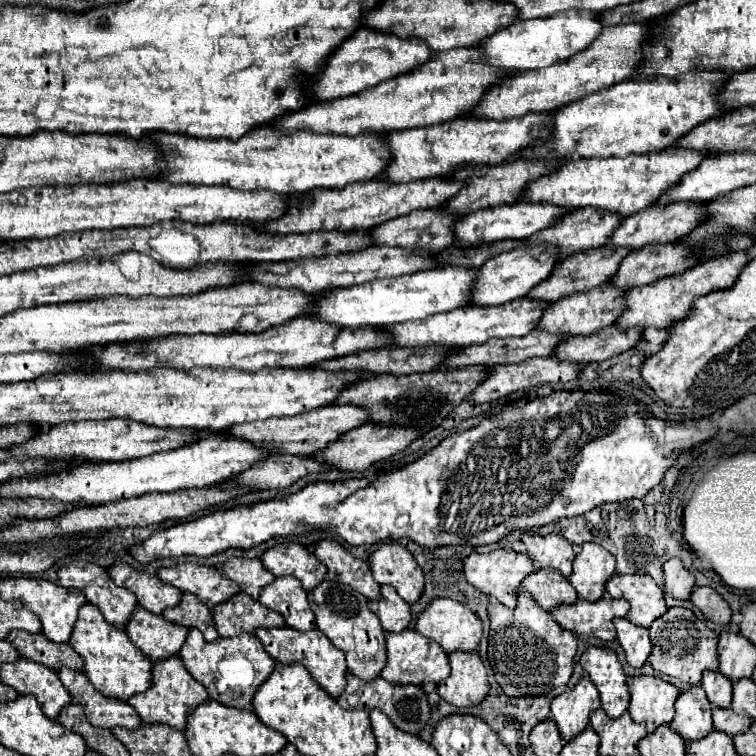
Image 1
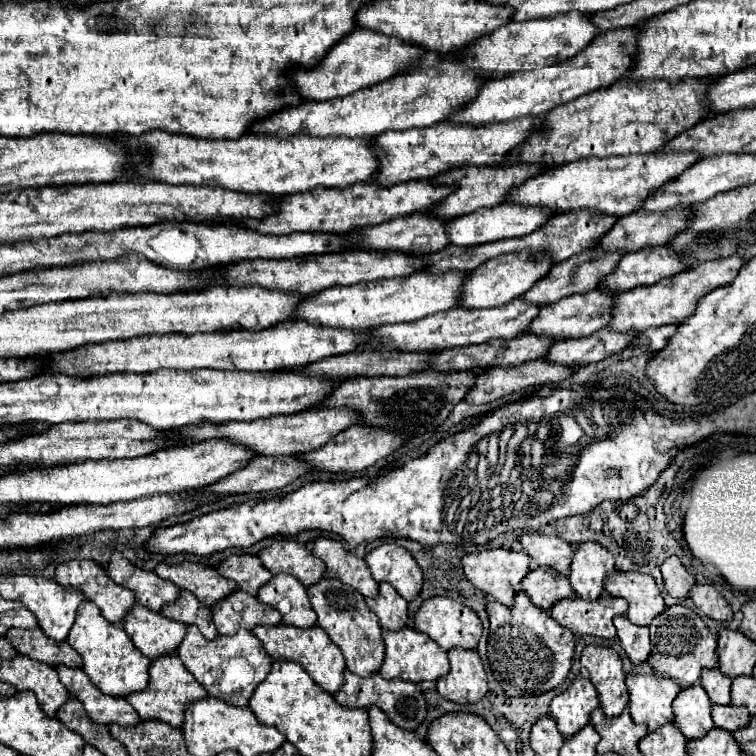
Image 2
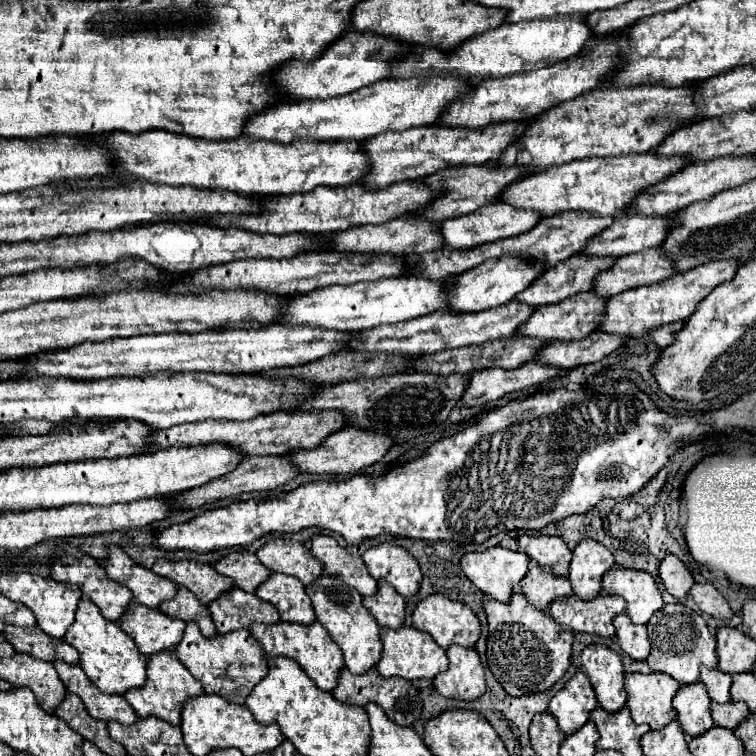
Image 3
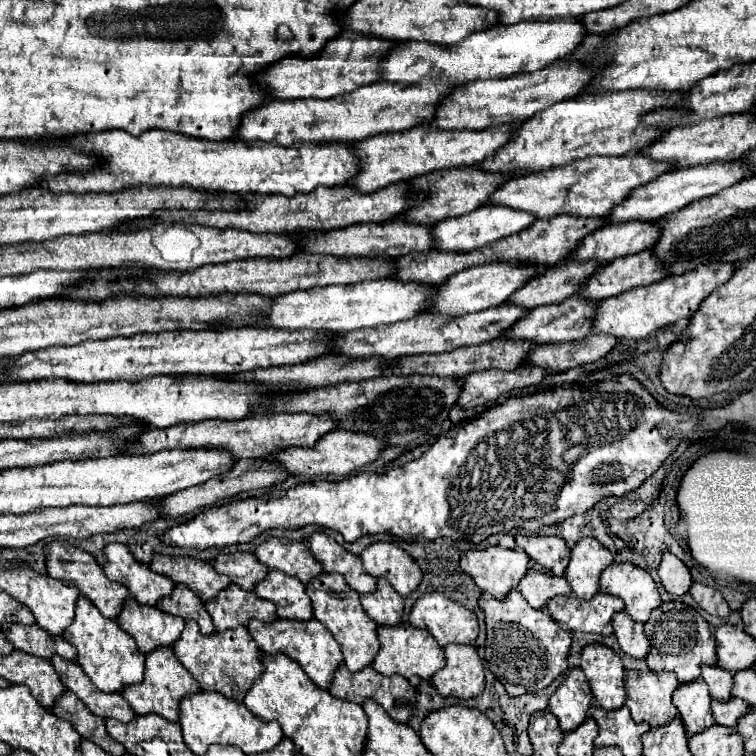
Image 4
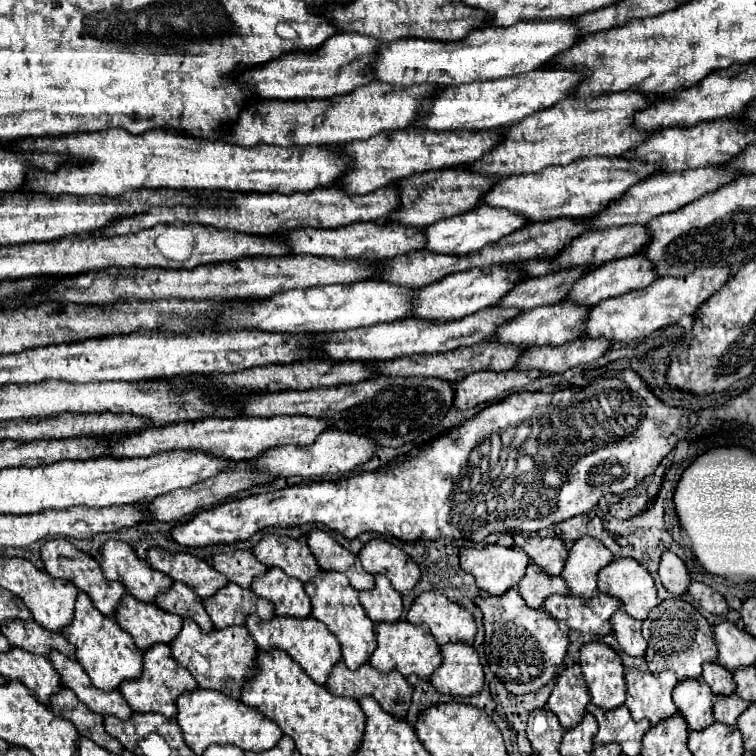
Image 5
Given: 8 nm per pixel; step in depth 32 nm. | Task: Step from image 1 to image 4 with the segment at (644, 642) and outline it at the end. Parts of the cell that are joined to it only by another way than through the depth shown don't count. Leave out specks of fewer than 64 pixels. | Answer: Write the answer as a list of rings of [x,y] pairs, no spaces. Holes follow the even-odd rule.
[[[616,612],[612,618],[614,626],[614,636],[618,638],[620,648],[632,656],[632,658],[646,658],[648,654],[648,640],[644,636],[642,624],[636,624],[626,612]]]

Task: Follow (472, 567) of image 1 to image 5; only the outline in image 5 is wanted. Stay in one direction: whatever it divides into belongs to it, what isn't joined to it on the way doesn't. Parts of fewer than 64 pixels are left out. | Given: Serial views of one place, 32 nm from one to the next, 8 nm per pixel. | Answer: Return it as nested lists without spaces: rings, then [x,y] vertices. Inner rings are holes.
[[[488,544],[484,548],[462,548],[460,568],[476,578],[480,590],[500,596],[510,588],[516,588],[522,580],[530,558],[520,548],[504,548],[500,544]]]

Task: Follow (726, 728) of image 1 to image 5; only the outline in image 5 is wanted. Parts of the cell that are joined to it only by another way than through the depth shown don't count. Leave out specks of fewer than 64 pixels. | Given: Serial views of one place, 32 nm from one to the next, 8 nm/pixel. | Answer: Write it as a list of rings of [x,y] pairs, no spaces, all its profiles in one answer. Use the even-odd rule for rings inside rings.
[[[716,696],[714,698],[714,720],[734,726],[738,716],[748,708],[746,700],[740,700],[740,696]]]

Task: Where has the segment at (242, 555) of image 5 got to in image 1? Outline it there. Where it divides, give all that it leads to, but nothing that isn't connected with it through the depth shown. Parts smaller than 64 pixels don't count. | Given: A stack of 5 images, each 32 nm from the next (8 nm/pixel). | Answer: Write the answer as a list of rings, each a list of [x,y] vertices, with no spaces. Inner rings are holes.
[[[234,558],[224,564],[222,574],[234,580],[240,590],[250,594],[254,600],[258,600],[260,590],[274,580],[274,576],[262,566],[258,558]]]

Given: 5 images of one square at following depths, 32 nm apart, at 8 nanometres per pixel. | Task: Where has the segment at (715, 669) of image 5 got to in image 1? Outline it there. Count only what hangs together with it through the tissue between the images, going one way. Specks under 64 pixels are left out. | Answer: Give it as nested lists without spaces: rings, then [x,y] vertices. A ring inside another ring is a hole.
[[[708,670],[702,674],[702,688],[708,696],[708,700],[714,704],[714,706],[730,706],[732,702],[732,680],[728,680],[726,676],[720,676],[720,672],[714,672],[714,670]]]

